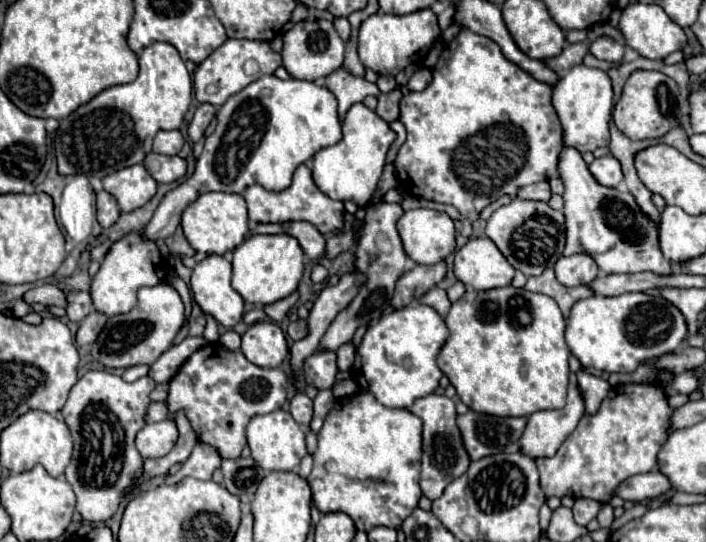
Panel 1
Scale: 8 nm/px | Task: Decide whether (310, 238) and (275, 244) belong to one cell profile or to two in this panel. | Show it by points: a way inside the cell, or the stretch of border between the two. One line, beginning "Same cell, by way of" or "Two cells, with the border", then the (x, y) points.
Two cells, with the border (250, 233), (288, 233), (293, 235), (293, 237), (299, 240), (307, 259)

